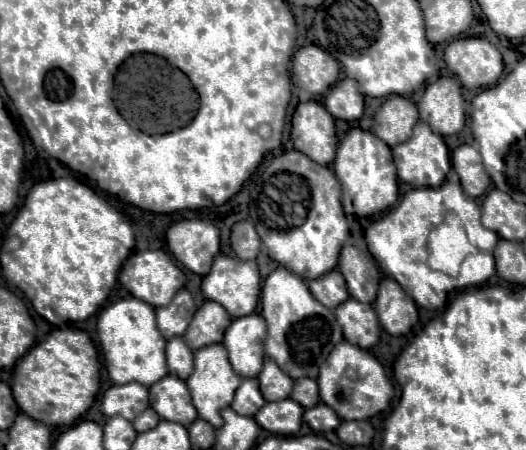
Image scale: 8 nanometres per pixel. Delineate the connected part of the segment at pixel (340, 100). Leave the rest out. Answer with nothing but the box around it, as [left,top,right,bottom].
[325,78,363,120]

